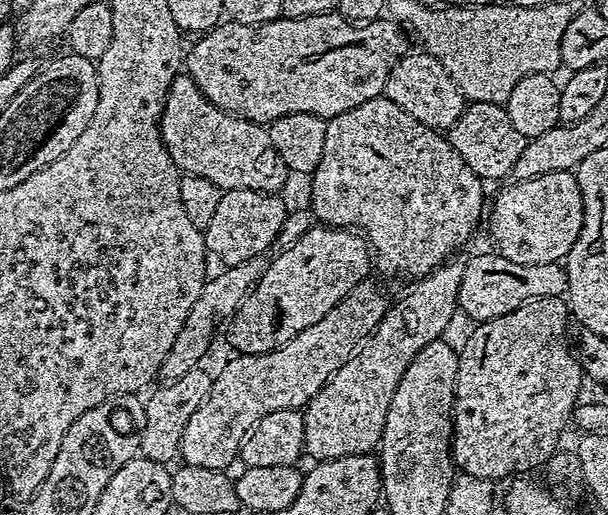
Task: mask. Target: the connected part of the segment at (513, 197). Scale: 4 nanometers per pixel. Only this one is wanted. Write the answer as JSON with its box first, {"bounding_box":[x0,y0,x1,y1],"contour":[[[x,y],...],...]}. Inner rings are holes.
{"bounding_box":[489,171,583,265],"contour":[[[551,171],[549,174],[543,174],[538,178],[516,181],[509,184],[495,200],[493,210],[489,212],[489,220],[491,216],[491,236],[496,246],[494,248],[496,253],[505,257],[509,262],[515,262],[518,265],[547,265],[560,263],[563,259],[566,259],[569,250],[572,248],[573,243],[577,240],[577,236],[580,234],[581,222],[583,221],[583,203],[581,202],[581,190],[580,184],[577,182],[574,173],[572,171]]]}

